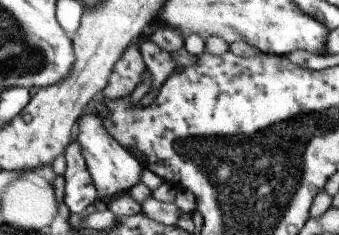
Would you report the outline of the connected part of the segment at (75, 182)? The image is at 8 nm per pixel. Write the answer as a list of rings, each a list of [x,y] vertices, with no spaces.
[[[77,139],[73,141],[70,148],[64,154],[67,160],[65,203],[73,213],[83,214],[89,206],[93,205],[97,198],[91,172],[83,158],[81,144]]]

